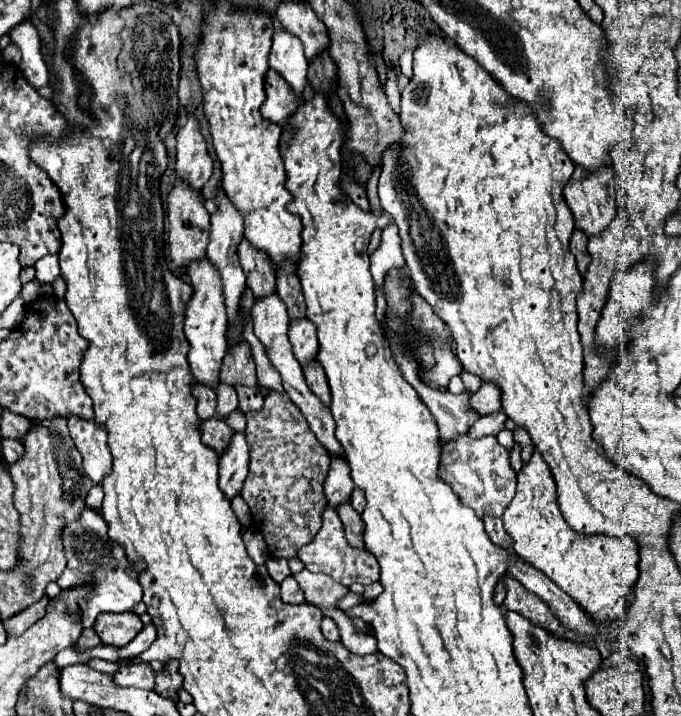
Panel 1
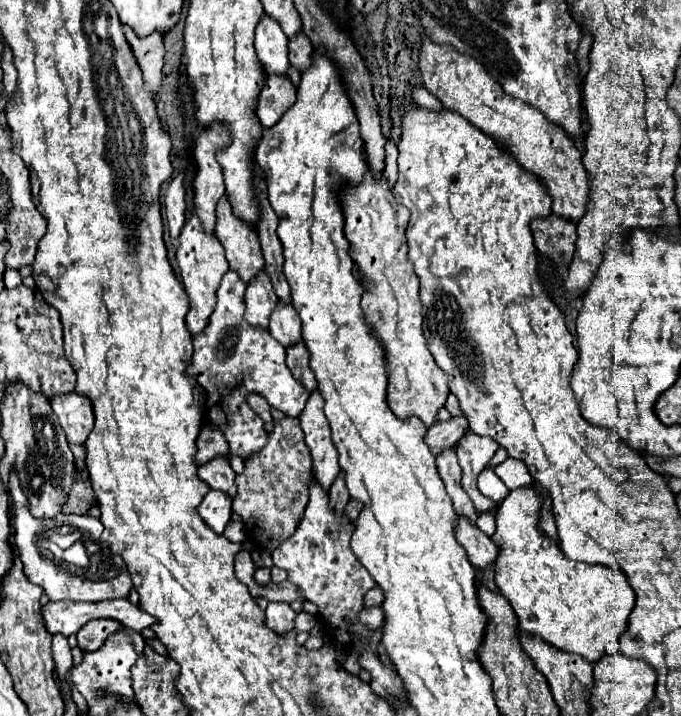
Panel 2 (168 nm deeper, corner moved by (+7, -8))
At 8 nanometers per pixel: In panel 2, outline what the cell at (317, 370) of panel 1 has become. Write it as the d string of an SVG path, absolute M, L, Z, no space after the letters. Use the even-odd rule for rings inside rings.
M297 342L293 346L287 346L287 368L291 374L309 390L313 392L317 388L313 370L309 368L309 350L303 342Z

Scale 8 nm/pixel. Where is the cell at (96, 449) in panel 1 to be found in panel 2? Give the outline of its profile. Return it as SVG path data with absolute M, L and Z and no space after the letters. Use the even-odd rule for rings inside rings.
M71 392L71 394L57 394L49 402L61 422L61 428L67 434L67 440L83 444L93 426L93 408L89 398Z

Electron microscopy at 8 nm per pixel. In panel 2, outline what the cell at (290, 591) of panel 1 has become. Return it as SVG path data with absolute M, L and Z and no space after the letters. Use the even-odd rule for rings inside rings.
M271 602L265 610L265 626L283 636L295 628L295 612L285 602Z

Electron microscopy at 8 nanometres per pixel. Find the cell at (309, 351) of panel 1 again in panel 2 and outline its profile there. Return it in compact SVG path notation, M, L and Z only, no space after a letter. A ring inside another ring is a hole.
M277 302L269 320L269 332L283 346L291 346L301 340L301 322L291 304Z

